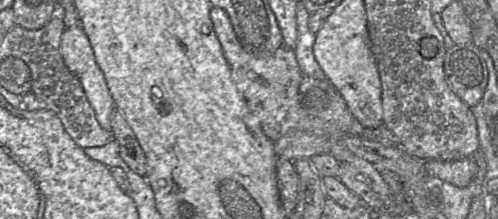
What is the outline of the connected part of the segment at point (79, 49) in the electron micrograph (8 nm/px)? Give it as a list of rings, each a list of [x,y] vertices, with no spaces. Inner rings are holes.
[[[81,25],[65,29],[61,37],[60,52],[67,68],[81,82],[100,126],[111,131],[111,114],[116,105]]]

